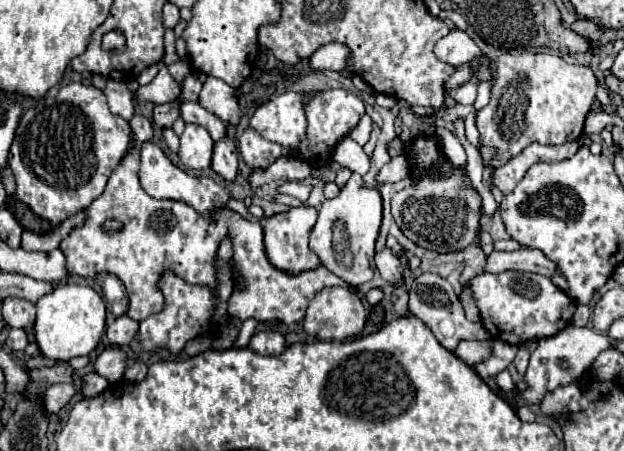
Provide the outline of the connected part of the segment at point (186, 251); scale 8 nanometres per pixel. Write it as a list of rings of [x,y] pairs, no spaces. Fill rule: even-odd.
[[[133,116],[131,130],[137,138],[137,146],[125,154],[121,164],[113,170],[105,192],[87,208],[87,222],[83,228],[75,228],[63,242],[61,250],[67,258],[67,268],[71,276],[95,278],[99,272],[117,274],[127,288],[129,296],[129,316],[137,322],[147,316],[161,312],[165,308],[165,298],[159,288],[159,278],[163,272],[173,272],[187,284],[217,288],[215,278],[215,256],[221,240],[225,236],[233,242],[233,262],[239,276],[235,278],[233,294],[229,298],[229,314],[241,320],[279,320],[285,324],[295,324],[303,320],[305,310],[313,296],[327,286],[347,286],[339,276],[329,272],[325,266],[309,270],[297,276],[285,274],[271,266],[265,256],[263,228],[259,222],[249,222],[241,214],[221,208],[213,210],[209,216],[199,214],[193,206],[181,200],[157,200],[151,198],[139,184],[139,148],[141,142],[153,138],[153,126],[145,116]],[[117,220],[121,230],[107,232],[105,222]]]

